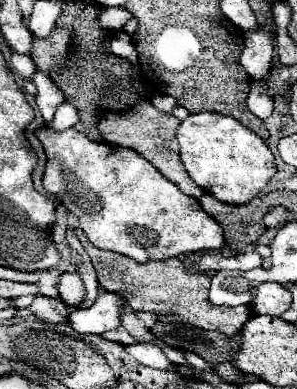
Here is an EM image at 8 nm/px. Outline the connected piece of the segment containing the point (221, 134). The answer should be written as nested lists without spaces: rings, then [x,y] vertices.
[[[208,111],[192,113],[180,123],[176,139],[182,165],[192,181],[222,203],[244,205],[252,201],[276,173],[274,155],[268,145],[234,117]]]

